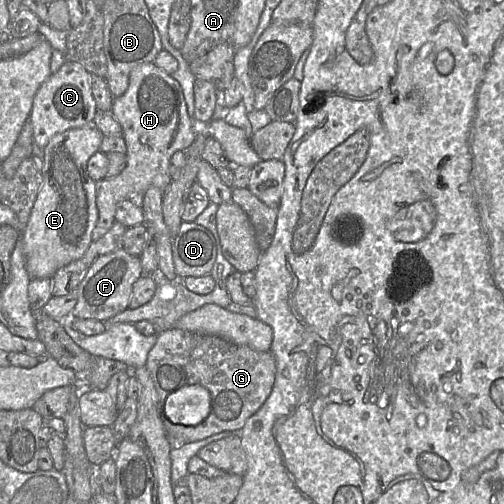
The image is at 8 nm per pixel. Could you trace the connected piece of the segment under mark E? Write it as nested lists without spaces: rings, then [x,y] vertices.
[[[86,125],[79,128],[71,128],[64,132],[55,134],[53,137],[50,138],[49,142],[42,149],[42,159],[43,159],[43,167],[41,170],[41,175],[43,178],[42,185],[37,193],[35,202],[31,209],[29,219],[26,225],[23,227],[20,236],[22,253],[24,255],[25,260],[25,269],[31,279],[52,278],[58,269],[81,258],[89,248],[90,244],[92,243],[92,232],[98,220],[98,209],[96,205],[97,182],[92,180],[88,175],[87,163],[93,154],[95,154],[97,151],[100,151],[102,137],[103,135],[100,133],[100,131],[96,128],[95,125]]]

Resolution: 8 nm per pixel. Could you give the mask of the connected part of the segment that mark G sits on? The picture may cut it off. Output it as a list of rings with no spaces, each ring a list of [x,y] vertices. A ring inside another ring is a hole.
[[[178,328],[157,335],[157,341],[148,353],[146,367],[157,391],[159,414],[168,395],[182,386],[199,384],[210,393],[211,410],[200,424],[184,426],[162,419],[173,445],[199,441],[223,431],[240,431],[246,420],[266,401],[276,375],[276,363],[271,351],[260,352],[218,336]]]

